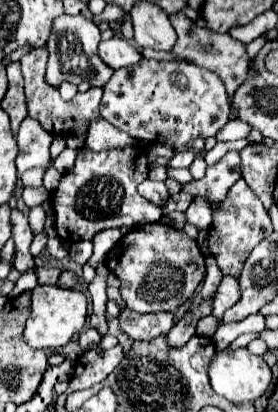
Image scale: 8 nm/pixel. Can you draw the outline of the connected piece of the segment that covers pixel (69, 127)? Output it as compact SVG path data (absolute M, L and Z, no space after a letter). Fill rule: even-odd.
M37 48L27 52L21 58L21 72L25 78L25 100L27 100L27 108L29 108L29 116L35 118L47 132L51 134L71 134L75 132L75 128L79 128L81 122L91 122L95 118L99 118L99 102L101 102L101 88L91 88L86 92L78 92L75 97L65 102L59 92L55 88L51 88L45 82L45 66L47 66L47 50L45 48Z

